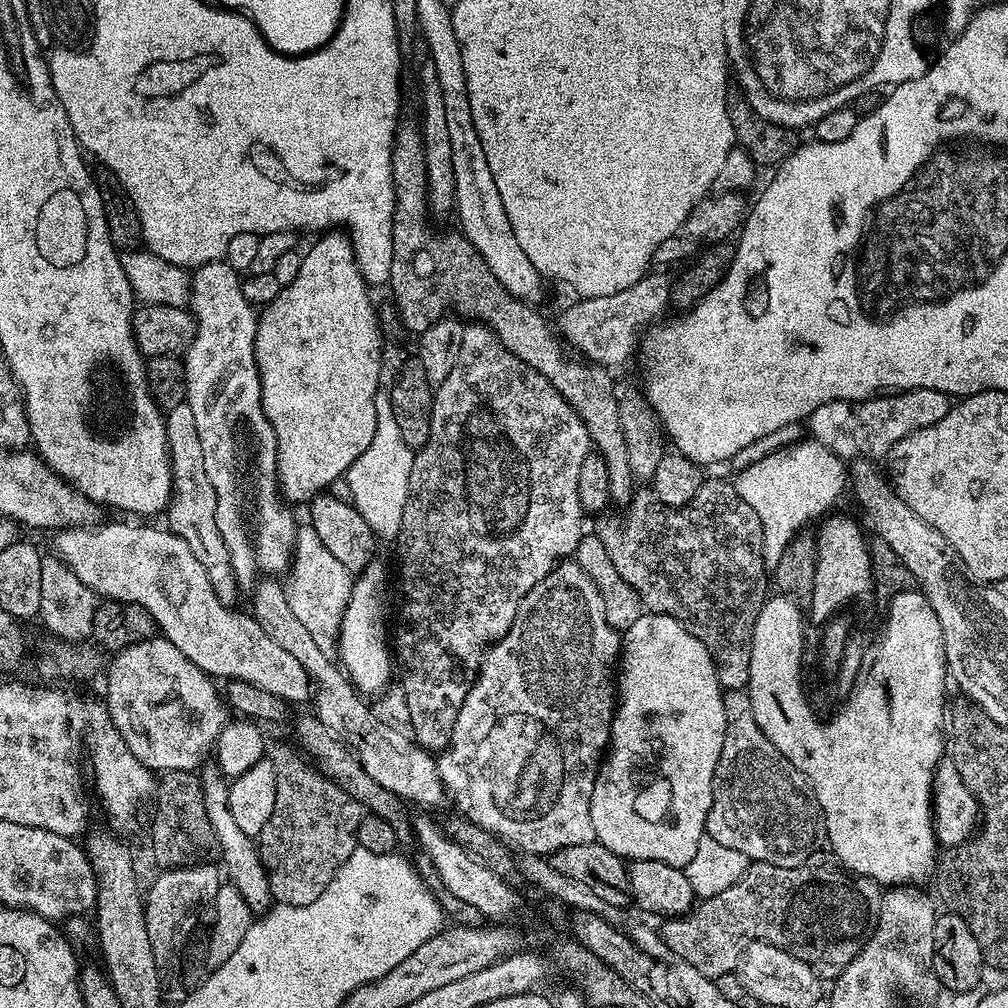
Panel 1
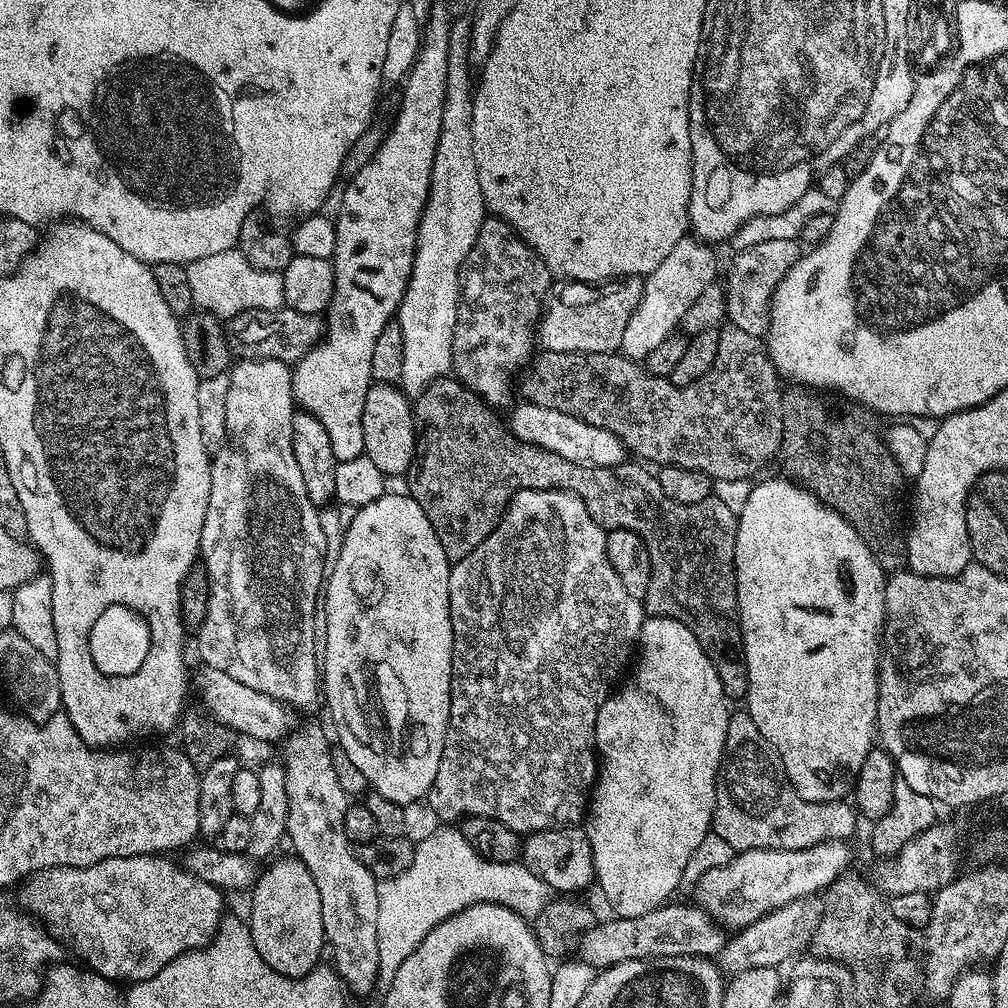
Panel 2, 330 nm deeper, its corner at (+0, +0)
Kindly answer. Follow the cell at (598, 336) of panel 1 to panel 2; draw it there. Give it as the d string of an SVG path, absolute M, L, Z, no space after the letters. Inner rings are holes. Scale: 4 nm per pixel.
M796 240L758 242L758 246L750 246L733 255L724 290L728 307L726 313L728 324L746 330L746 334L763 337L767 333L768 310L772 307L772 295L782 282L782 278L786 278L786 274L794 266L794 262L800 259L802 248L799 248L798 245Z

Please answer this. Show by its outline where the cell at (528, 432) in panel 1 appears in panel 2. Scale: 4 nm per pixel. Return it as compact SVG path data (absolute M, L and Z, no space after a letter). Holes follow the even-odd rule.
M489 215L484 219L482 222L482 230L478 230L478 238L474 238L474 246L470 250L470 254L464 259L464 267L460 278L460 309L456 315L456 325L454 326L452 372L454 373L455 379L459 380L461 384L465 384L470 391L476 393L485 404L491 406L493 409L501 410L500 408L504 407L507 409L509 405L513 403L513 401L511 402L512 392L514 396L512 371L520 367L520 369L523 369L525 365L529 363L530 357L533 355L532 347L537 347L538 336L534 331L534 325L541 319L542 309L545 307L546 297L549 295L548 287L551 286L552 280L554 281L554 276L548 265L542 262L539 252L535 252L532 246L525 242L524 237L517 234L516 231L514 231L506 221L501 220L499 216Z

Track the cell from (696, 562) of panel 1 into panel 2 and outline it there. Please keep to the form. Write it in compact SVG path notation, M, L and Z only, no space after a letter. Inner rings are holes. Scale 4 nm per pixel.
M451 375L430 382L430 386L426 386L414 400L412 419L416 422L416 456L406 473L406 492L415 498L418 506L422 506L422 514L430 518L430 526L434 526L434 534L438 534L438 542L442 542L442 550L446 550L448 561L466 558L466 554L473 552L492 533L500 517L508 511L512 495L520 488L558 488L562 492L573 492L582 498L596 524L601 524L606 530L634 530L634 534L646 542L646 550L650 550L652 577L650 590L642 601L645 613L648 616L669 616L685 624L698 638L702 650L706 650L712 659L725 697L732 702L743 701L748 695L750 678L736 597L734 550L737 513L732 512L726 502L715 498L703 500L694 506L666 498L659 475L652 473L651 476L644 469L647 467L640 462L625 462L613 468L594 468L590 464L570 462L550 450L524 444L505 431L502 424L500 429L495 415L497 413L476 393Z

